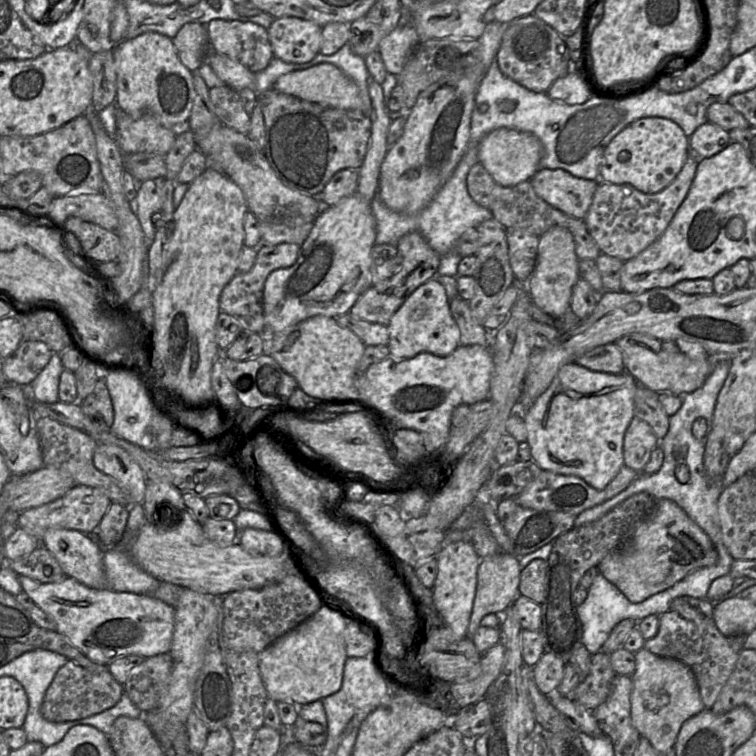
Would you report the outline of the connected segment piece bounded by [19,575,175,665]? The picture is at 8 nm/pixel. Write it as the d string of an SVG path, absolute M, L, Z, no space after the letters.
M21 575L19 582L34 604L54 619L56 631L94 663L109 665L129 655L149 658L171 648L175 607L152 595L98 590L71 577L58 583L40 583Z

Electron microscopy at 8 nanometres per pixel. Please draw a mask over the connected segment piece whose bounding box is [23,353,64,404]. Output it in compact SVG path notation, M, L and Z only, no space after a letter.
M53 353L50 361L40 374L31 382L31 384L23 386L25 394L32 402L56 403L59 401L58 386L60 375L64 367L61 356Z

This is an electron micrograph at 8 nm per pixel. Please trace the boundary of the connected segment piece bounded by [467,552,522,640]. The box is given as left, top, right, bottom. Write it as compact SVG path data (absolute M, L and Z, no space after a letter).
M501 552L480 560L477 573L477 589L474 599L467 636L473 640L481 620L488 614L503 615L519 595L519 582L522 568L517 556L513 553Z

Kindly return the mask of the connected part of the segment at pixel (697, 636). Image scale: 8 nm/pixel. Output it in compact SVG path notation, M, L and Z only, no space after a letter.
M673 611L659 616L658 632L653 638L645 640L643 648L657 656L677 659L689 666L696 677L706 709L711 709L714 705L733 672L739 655L731 647L728 638L717 629L713 618L690 621Z

